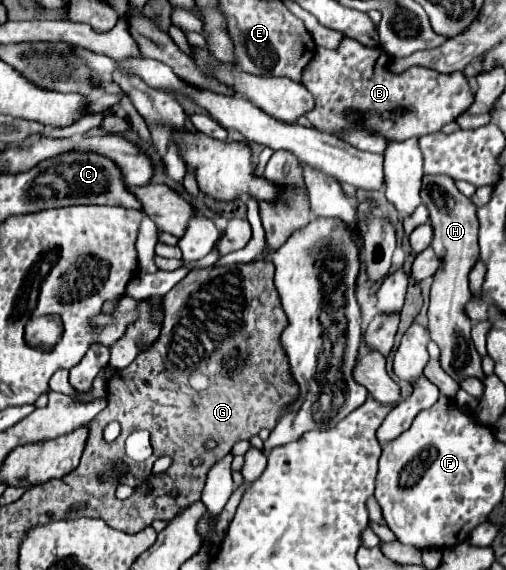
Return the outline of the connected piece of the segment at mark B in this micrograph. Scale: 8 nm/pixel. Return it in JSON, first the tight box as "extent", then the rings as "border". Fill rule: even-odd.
{"extent":[303,39,475,141],"border":[[[343,39],[341,47],[337,49],[319,47],[315,59],[307,65],[307,71],[303,71],[303,85],[315,97],[315,109],[307,113],[307,119],[319,131],[333,133],[337,129],[365,125],[371,127],[375,133],[383,135],[385,139],[395,139],[395,141],[405,141],[409,137],[423,137],[427,133],[435,133],[445,123],[455,121],[475,101],[475,95],[463,71],[453,71],[449,75],[443,75],[427,67],[411,67],[401,75],[393,75],[387,71],[387,53],[383,53],[381,47],[369,49],[353,39]]]}

